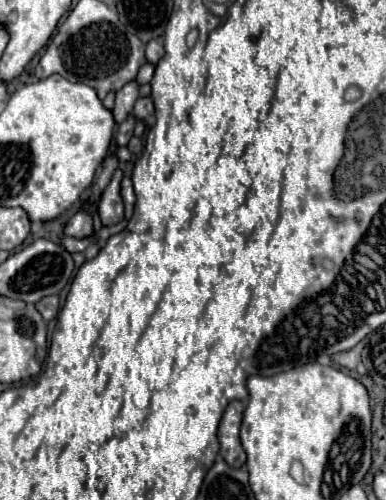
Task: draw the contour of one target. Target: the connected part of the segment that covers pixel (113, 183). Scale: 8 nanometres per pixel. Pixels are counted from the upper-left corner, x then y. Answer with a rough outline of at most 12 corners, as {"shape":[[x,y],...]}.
{"shape":[[121,169],[113,173],[99,201],[99,217],[105,227],[123,219],[119,195]]}

